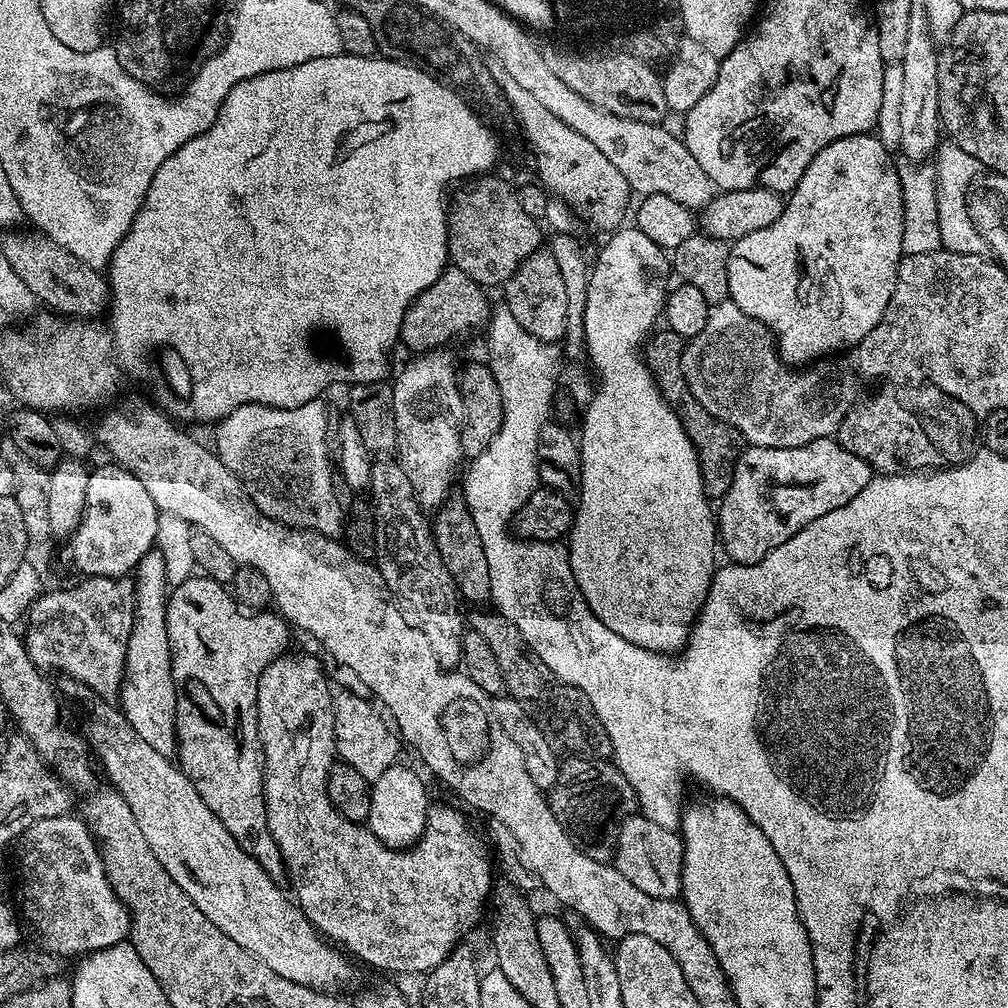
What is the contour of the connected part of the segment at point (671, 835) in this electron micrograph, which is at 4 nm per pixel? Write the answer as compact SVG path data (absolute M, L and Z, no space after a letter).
M635 815L626 817L616 832L616 869L643 892L668 899L679 897L684 861L684 845L679 835L671 828L658 826L650 816Z

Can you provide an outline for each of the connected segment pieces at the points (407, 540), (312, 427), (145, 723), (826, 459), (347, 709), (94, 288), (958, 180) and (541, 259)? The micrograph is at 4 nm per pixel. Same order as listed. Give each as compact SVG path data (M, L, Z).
M373 459L367 491L372 492L376 556L384 585L390 589L392 599L402 609L406 622L426 634L426 642L430 642L434 658L438 658L442 667L455 669L464 655L462 638L466 631L466 616L464 620L456 605L456 584L438 554L429 517L424 517L427 516L425 509L416 501L414 486L406 470L402 470L399 459Z
M317 398L297 408L271 408L265 404L243 404L238 406L230 415L225 416L223 420L215 425L216 444L214 443L214 451L220 457L220 461L244 483L244 489L248 492L248 497L258 506L258 510L262 510L262 514L266 514L270 519L278 521L279 524L288 524L292 528L307 528L314 532L321 532L323 536L336 538L341 535L342 529L345 527L346 512L340 509L340 500L336 497L335 486L332 485L332 472L328 469L330 423L328 421L329 409L327 407L324 408L324 402L323 399Z
M145 554L136 563L134 569L134 603L132 606L132 629L130 630L130 638L126 642L126 658L124 659L124 681L120 684L118 693L119 711L123 712L126 722L130 722L130 726L134 726L134 730L138 730L139 736L146 741L149 746L158 750L158 754L172 758L176 756L176 683L172 677L172 655L170 654L170 638L168 637L168 597L170 585L166 578L166 562L158 554Z
M830 436L793 448L745 447L736 460L730 490L726 490L719 501L720 508L718 504L718 540L723 555L725 552L727 559L734 564L758 562L773 548L782 546L782 542L798 534L798 530L814 522L814 518L822 518L822 514L846 506L850 498L857 496L872 481L873 475L874 470L867 462L843 448L839 439Z
M344 692L341 696L335 697L336 752L343 763L354 766L354 770L358 770L362 778L374 782L385 770L397 763L396 755L399 754L400 748L402 749L402 744L397 733L386 723L385 717L383 715L380 717L372 709L373 701L368 700L363 700L352 692Z
M44 234L36 236L8 236L2 244L2 251L14 266L14 274L22 278L29 292L37 301L49 304L57 313L74 318L96 318L109 307L110 293L107 281L94 268L85 268L74 254L70 254Z
M944 142L936 149L934 171L936 173L936 193L938 194L938 230L941 245L950 252L984 256L989 251L988 243L982 238L982 234L974 226L968 213L968 190L981 175L982 165L973 156L966 154L966 150L962 150L957 144Z
M541 246L531 252L514 270L510 279L502 285L503 303L514 314L518 326L526 330L534 338L545 342L559 341L564 327L570 324L568 319L568 303L566 302L566 286L562 274L558 271L558 261L547 247Z

